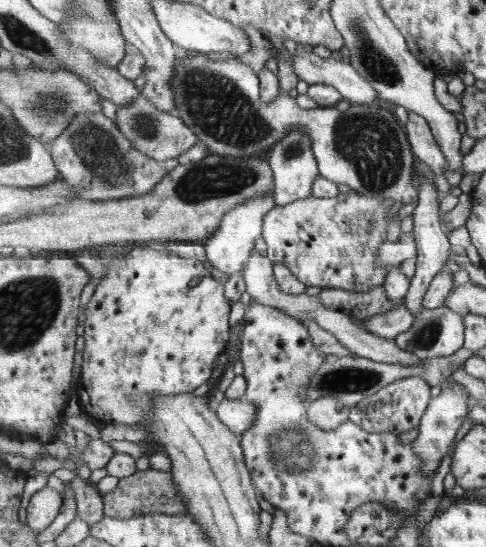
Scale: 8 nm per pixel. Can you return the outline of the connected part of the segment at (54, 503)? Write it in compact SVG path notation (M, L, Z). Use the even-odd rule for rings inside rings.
M44 487L30 499L27 507L26 522L33 531L46 530L62 510L63 496L56 488Z

